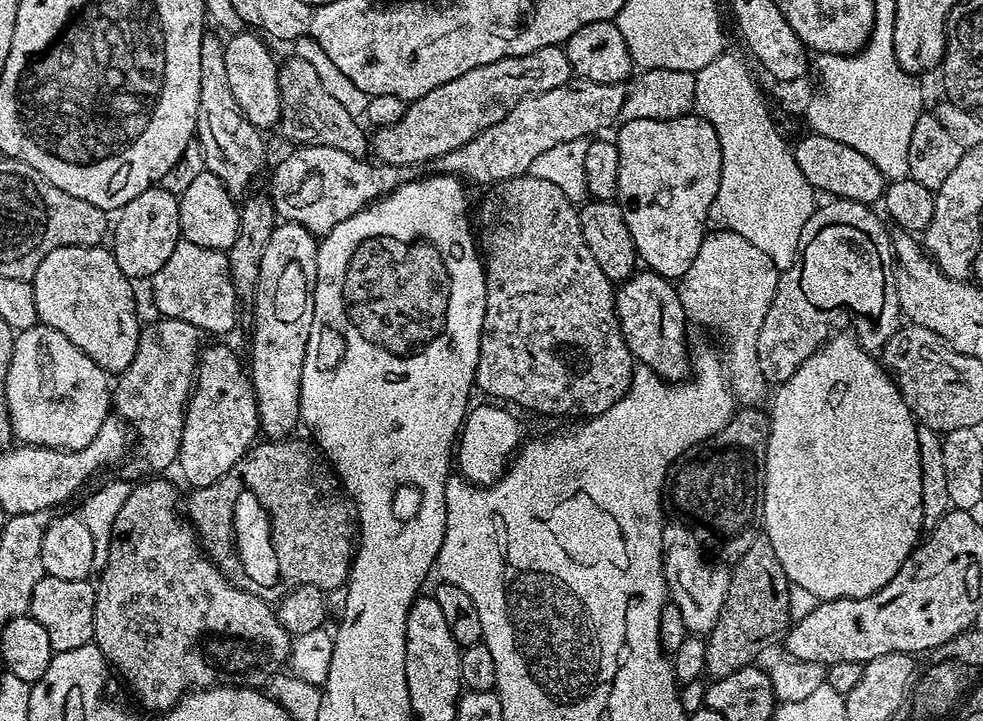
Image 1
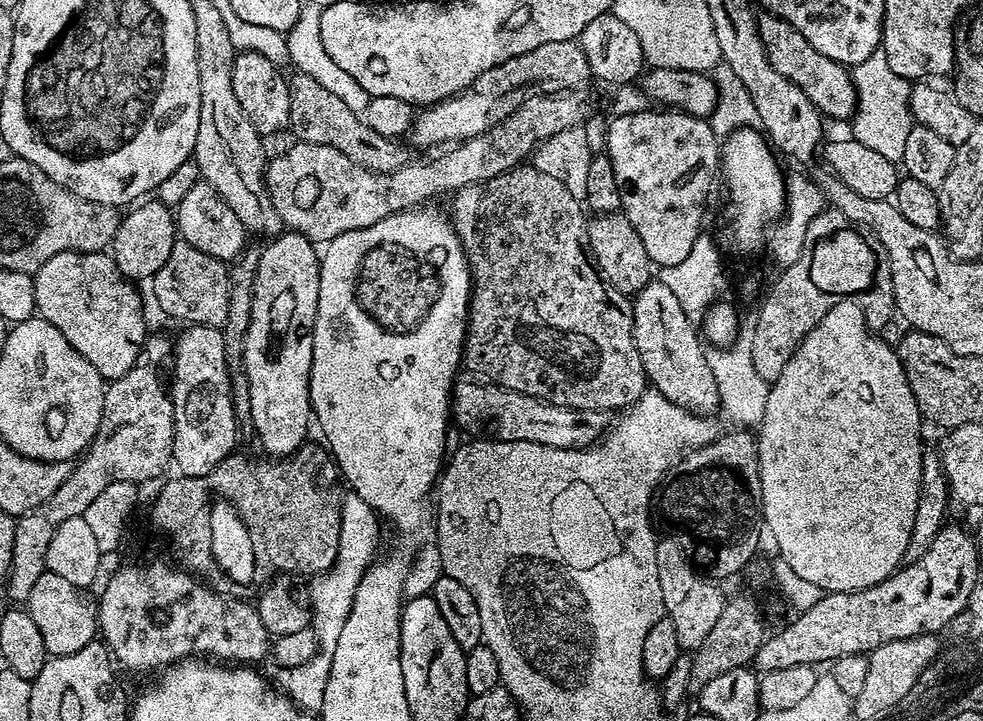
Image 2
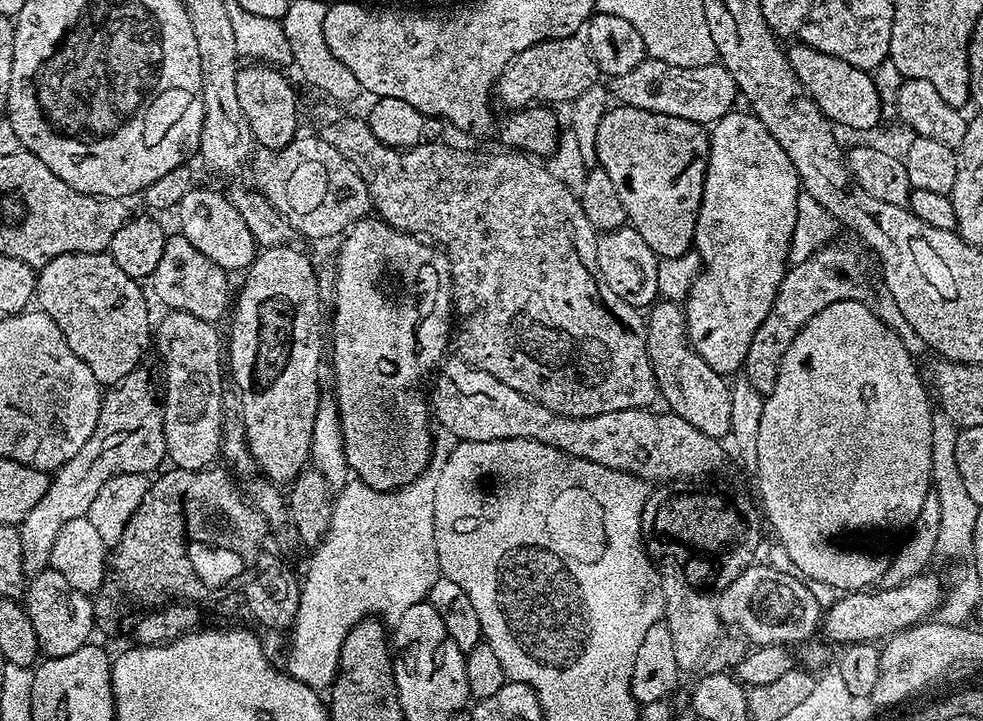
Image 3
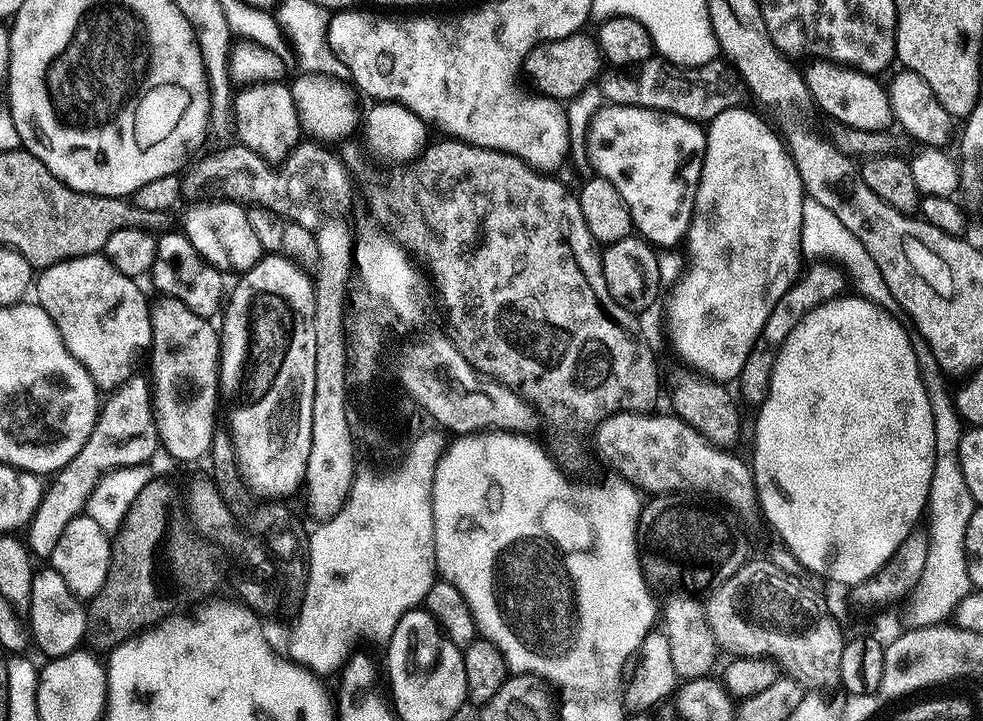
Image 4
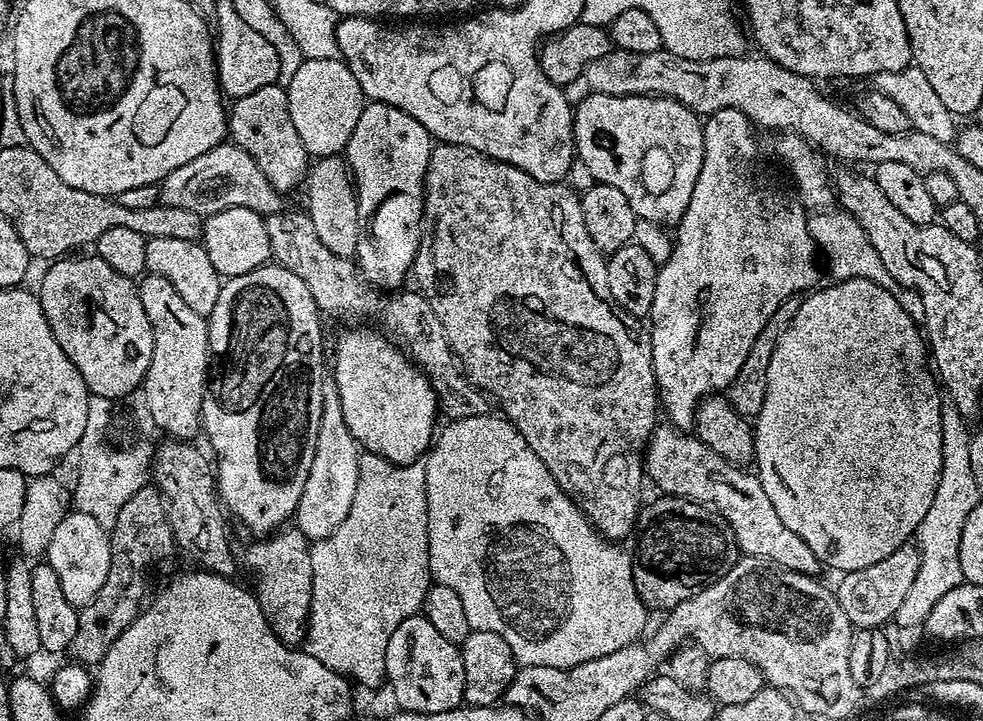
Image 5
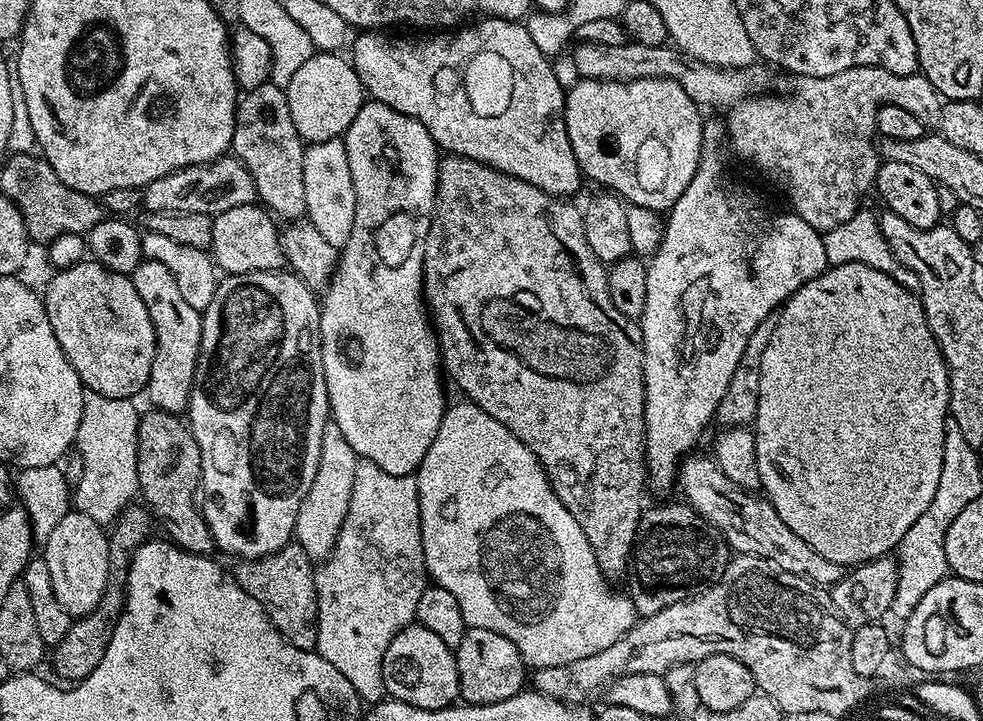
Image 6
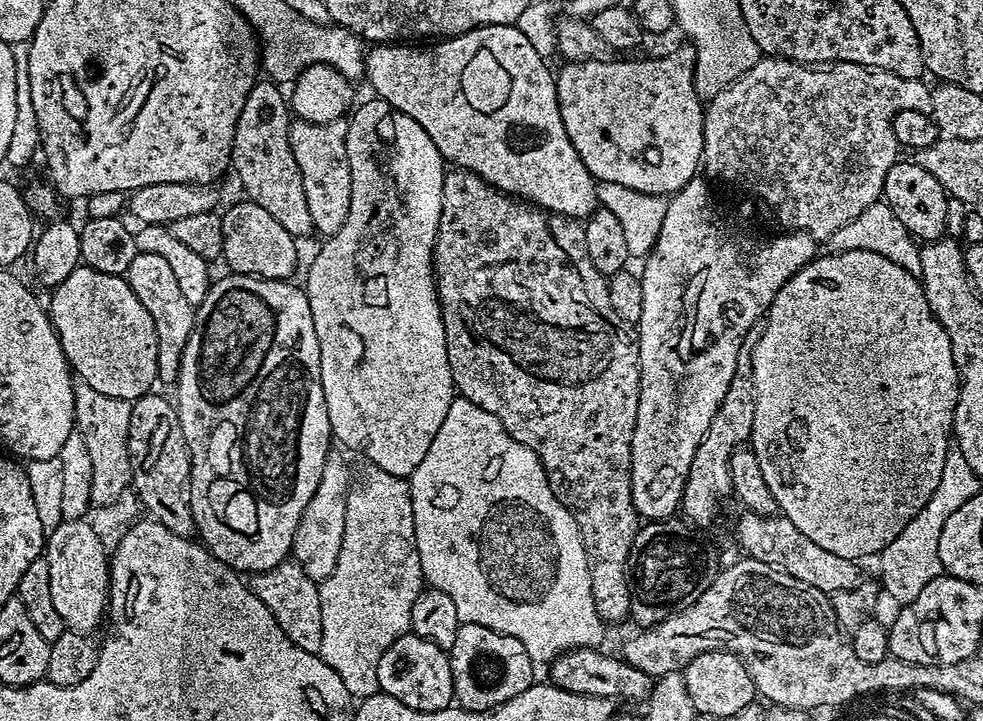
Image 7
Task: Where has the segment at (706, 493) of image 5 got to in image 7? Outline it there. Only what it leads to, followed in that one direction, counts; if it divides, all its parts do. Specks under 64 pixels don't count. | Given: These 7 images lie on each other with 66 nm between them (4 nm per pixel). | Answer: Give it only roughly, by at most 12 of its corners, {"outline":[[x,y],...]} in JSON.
{"outline":[[739,514],[751,559],[829,594],[862,583],[861,565],[810,542],[784,515]]}

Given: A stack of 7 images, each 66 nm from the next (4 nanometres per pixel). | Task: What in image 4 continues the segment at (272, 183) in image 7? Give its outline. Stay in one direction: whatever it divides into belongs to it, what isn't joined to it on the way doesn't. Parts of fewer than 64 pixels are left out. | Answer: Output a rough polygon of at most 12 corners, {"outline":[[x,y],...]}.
{"outline":[[287,83],[241,87],[235,139],[273,166],[301,143]]}

